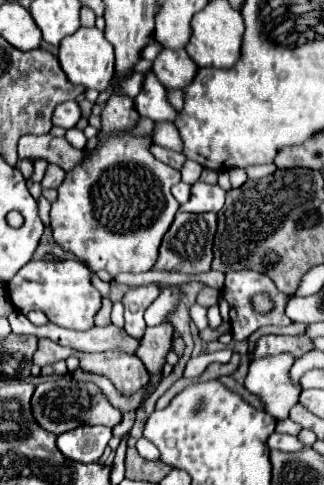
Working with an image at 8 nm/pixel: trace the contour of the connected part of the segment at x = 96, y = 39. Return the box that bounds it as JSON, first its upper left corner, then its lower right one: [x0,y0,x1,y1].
[58,26,114,92]

